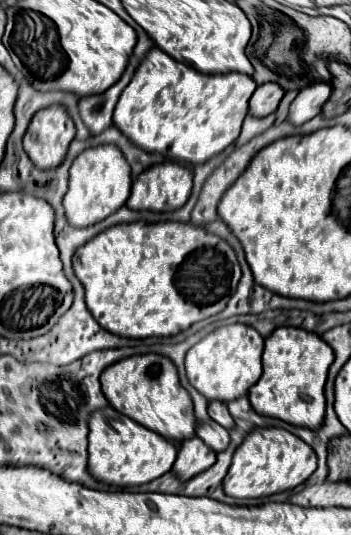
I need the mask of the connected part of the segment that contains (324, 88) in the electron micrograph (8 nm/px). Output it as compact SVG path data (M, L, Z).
M315 82L315 84L303 88L297 94L297 98L291 102L287 120L293 126L305 124L307 120L321 114L321 108L323 108L323 104L327 102L329 96L331 96L331 84L329 82Z

